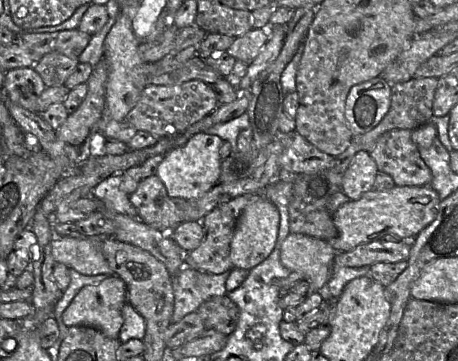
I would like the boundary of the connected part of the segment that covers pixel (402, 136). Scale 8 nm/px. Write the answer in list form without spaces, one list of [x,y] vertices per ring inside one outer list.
[[[403,129],[384,133],[369,155],[375,161],[378,172],[390,175],[396,186],[429,186],[432,173],[421,159],[419,149],[411,139],[411,132]]]

